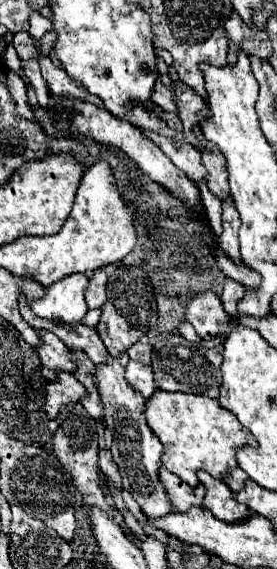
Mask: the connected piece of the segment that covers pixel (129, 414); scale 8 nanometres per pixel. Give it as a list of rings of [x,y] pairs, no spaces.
[[[122,353],[118,359],[110,357],[110,359],[106,359],[106,363],[98,363],[94,369],[94,383],[96,383],[102,403],[104,403],[104,411],[102,411],[104,423],[112,431],[112,437],[114,437],[110,451],[112,451],[114,461],[118,463],[118,469],[122,475],[122,485],[124,485],[124,489],[128,489],[134,495],[134,499],[138,501],[138,505],[142,507],[142,511],[148,517],[158,517],[158,515],[166,515],[172,511],[170,499],[166,497],[162,483],[158,479],[158,467],[162,465],[162,461],[160,461],[162,443],[146,425],[144,397],[138,395],[138,391],[134,391],[128,385],[128,381],[124,379],[126,363],[128,363],[126,353]]]

